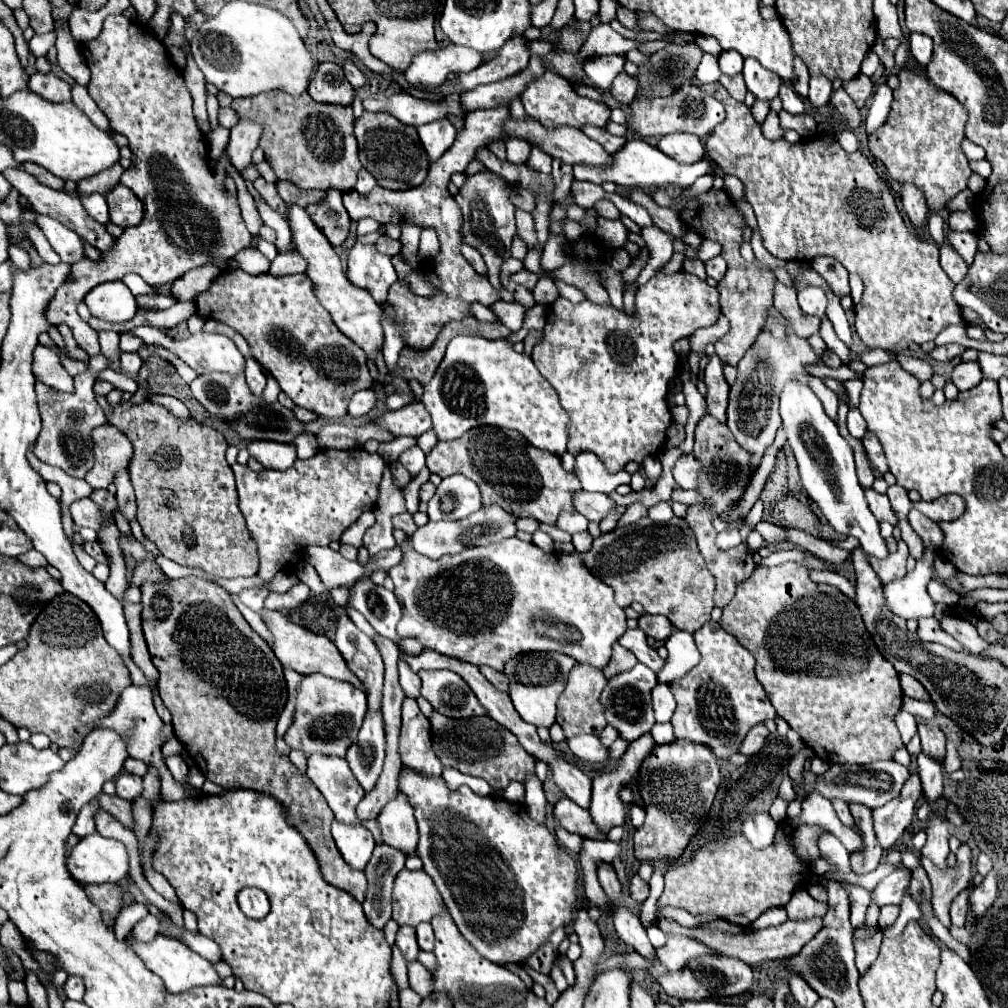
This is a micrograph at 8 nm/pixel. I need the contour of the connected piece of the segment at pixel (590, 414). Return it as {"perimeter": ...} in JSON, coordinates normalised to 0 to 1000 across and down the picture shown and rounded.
{"perimeter":[[[653,267],[643,281],[633,285],[629,311],[615,309],[609,303],[593,303],[583,297],[567,301],[562,295],[554,295],[542,309],[542,322],[538,326],[538,336],[530,342],[528,358],[548,380],[558,406],[565,414],[563,449],[573,451],[585,447],[599,459],[603,469],[617,467],[623,457],[637,459],[641,451],[651,449],[659,441],[661,426],[667,420],[661,394],[673,368],[669,340],[677,334],[685,334],[694,324],[708,322],[712,311],[710,285],[704,285],[698,277],[681,269],[663,273]]]}

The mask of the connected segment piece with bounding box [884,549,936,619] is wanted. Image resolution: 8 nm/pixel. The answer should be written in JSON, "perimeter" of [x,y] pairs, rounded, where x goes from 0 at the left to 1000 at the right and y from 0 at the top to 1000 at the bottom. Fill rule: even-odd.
{"perimeter":[[[917,545],[917,553],[909,557],[909,563],[895,574],[887,574],[877,580],[877,592],[881,602],[897,614],[915,614],[927,610],[927,596],[919,588],[919,580],[925,572],[923,561],[929,549]]]}

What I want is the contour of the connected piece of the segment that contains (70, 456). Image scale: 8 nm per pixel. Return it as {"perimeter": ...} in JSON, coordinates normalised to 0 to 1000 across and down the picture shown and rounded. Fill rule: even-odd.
{"perimeter":[[[99,350],[99,352],[89,356],[85,370],[73,374],[73,388],[71,390],[52,386],[50,394],[38,394],[38,406],[40,406],[40,414],[42,414],[42,428],[36,436],[34,451],[48,461],[56,461],[56,463],[63,465],[69,473],[79,473],[81,475],[87,469],[87,465],[93,463],[91,428],[95,424],[101,424],[101,422],[107,420],[103,406],[95,398],[93,378],[95,378],[95,370],[105,366],[107,362],[109,362],[109,358]]]}

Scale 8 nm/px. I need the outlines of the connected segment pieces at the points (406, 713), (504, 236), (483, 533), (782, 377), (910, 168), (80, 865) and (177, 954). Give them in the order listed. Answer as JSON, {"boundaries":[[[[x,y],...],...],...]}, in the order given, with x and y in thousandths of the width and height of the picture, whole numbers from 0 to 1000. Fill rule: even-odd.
{"boundaries":[[[[403,691],[399,697],[399,727],[397,727],[399,757],[417,769],[438,769],[438,757],[429,749],[425,713],[415,703],[413,693]]],[[[484,168],[478,172],[466,174],[462,182],[456,186],[454,193],[450,195],[454,205],[458,207],[458,227],[456,235],[458,241],[470,245],[482,259],[484,265],[484,279],[488,285],[496,291],[498,299],[510,299],[510,293],[496,281],[496,263],[506,255],[506,241],[512,233],[512,221],[510,221],[510,203],[506,201],[506,184],[494,178],[494,174],[488,174]]],[[[490,501],[490,503],[476,505],[464,515],[456,515],[456,517],[435,517],[435,519],[425,517],[421,523],[413,525],[413,529],[407,533],[407,539],[417,551],[423,551],[427,555],[437,555],[442,549],[458,549],[464,543],[484,541],[508,533],[512,529],[510,517],[512,517],[510,511],[504,511],[498,503]]],[[[762,320],[758,322],[754,336],[750,336],[750,344],[738,352],[732,364],[732,376],[724,384],[724,400],[722,400],[722,424],[730,438],[746,449],[746,465],[750,467],[754,461],[754,453],[762,441],[766,441],[768,432],[774,424],[774,412],[772,412],[772,392],[776,388],[776,382],[782,376],[794,376],[796,380],[802,378],[802,370],[798,368],[800,360],[810,360],[813,354],[808,352],[804,342],[790,334],[782,326],[780,338],[770,338],[766,332],[762,332]]],[[[895,68],[893,84],[887,90],[881,120],[861,136],[865,154],[875,160],[889,180],[901,180],[919,193],[923,209],[933,209],[952,189],[960,186],[964,174],[962,160],[954,150],[960,110],[942,92],[929,88],[917,74]]],[[[91,826],[71,842],[67,864],[79,876],[119,876],[127,870],[127,844],[117,832]]],[[[157,928],[151,936],[133,936],[133,943],[145,955],[145,959],[163,973],[165,983],[181,985],[181,983],[187,983],[187,981],[192,981],[198,977],[218,977],[220,975],[212,957],[206,951],[202,951],[200,947],[183,939],[183,936],[175,936],[171,932],[163,932],[161,928]]]]}

